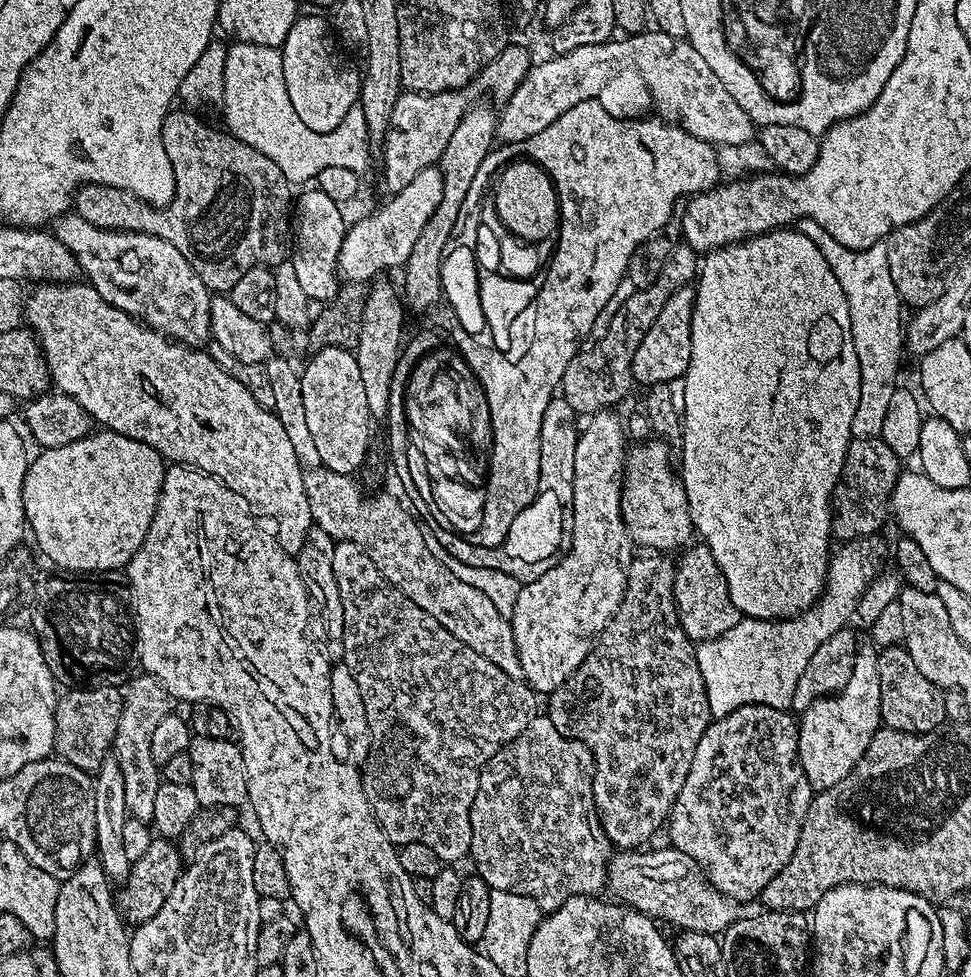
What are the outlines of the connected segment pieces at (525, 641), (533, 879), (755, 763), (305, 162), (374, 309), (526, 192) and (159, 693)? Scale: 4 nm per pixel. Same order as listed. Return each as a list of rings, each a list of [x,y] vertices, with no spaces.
[[[612,410],[595,413],[589,419],[592,421],[583,425],[574,450],[574,480],[570,489],[572,548],[559,564],[543,569],[536,580],[527,581],[520,589],[518,602],[514,602],[510,619],[518,658],[522,662],[522,677],[537,694],[551,694],[555,688],[562,686],[562,682],[566,682],[566,678],[570,678],[570,674],[574,674],[574,670],[578,670],[578,666],[582,666],[600,633],[618,610],[628,585],[628,566],[634,559],[634,545],[624,525],[624,506],[620,494],[620,486],[624,482],[626,443],[624,424],[614,413]]]
[[[547,714],[533,715],[528,722],[528,728],[522,730],[518,738],[514,738],[507,746],[501,748],[499,753],[485,764],[483,772],[480,773],[480,783],[475,785],[476,797],[472,800],[472,809],[469,812],[467,809],[466,812],[472,831],[470,860],[476,863],[475,875],[481,876],[491,889],[510,890],[514,894],[534,898],[534,902],[544,914],[558,910],[558,906],[562,906],[562,902],[566,902],[566,898],[571,896],[596,896],[599,888],[605,887],[608,879],[607,866],[614,855],[614,845],[609,842],[604,832],[598,831],[598,813],[594,802],[595,777],[596,763],[587,746],[577,740],[567,740],[562,734],[558,734],[554,722],[550,722]]]
[[[743,704],[738,706],[730,714],[713,719],[708,729],[702,734],[702,742],[698,742],[698,750],[694,750],[694,762],[690,762],[690,774],[686,774],[686,782],[682,782],[682,790],[678,790],[678,798],[674,802],[672,811],[669,812],[666,824],[666,833],[670,839],[671,847],[682,850],[694,858],[694,862],[704,871],[704,877],[717,888],[720,893],[733,902],[740,900],[756,900],[763,888],[790,862],[794,850],[798,846],[800,827],[808,813],[808,807],[812,804],[814,795],[810,782],[799,762],[799,734],[797,732],[797,721],[792,720],[793,713],[783,708],[766,706],[765,704]]]
[[[232,42],[228,44],[226,54],[226,78],[224,79],[224,124],[229,133],[237,140],[246,142],[254,150],[266,154],[278,170],[287,178],[289,185],[297,186],[303,180],[315,181],[318,170],[326,170],[326,166],[346,166],[346,170],[354,170],[358,173],[365,171],[368,164],[368,131],[366,130],[366,118],[362,118],[362,110],[359,106],[352,108],[346,118],[340,120],[340,125],[329,132],[315,132],[304,125],[294,114],[294,106],[291,97],[286,94],[286,78],[282,74],[282,54],[280,48],[270,46],[254,46],[250,42]]]
[[[388,278],[373,279],[367,289],[362,310],[362,330],[358,330],[358,342],[354,349],[358,371],[362,374],[362,387],[366,389],[368,414],[376,422],[383,421],[387,417],[388,408],[394,404],[392,379],[396,363],[400,361],[402,355],[402,345],[406,340],[406,335],[404,336],[405,307],[402,305],[397,289],[395,292],[391,282],[384,279]]]
[[[526,158],[520,160],[511,161],[498,174],[492,203],[509,233],[527,243],[538,244],[540,240],[551,239],[559,229],[560,198],[543,167]]]
[[[133,675],[123,689],[122,718],[118,718],[118,730],[112,749],[122,772],[128,815],[133,820],[148,822],[154,814],[154,798],[158,794],[158,786],[162,783],[161,769],[150,755],[150,742],[158,722],[162,722],[162,718],[170,714],[170,697],[168,691],[153,676],[139,675]]]

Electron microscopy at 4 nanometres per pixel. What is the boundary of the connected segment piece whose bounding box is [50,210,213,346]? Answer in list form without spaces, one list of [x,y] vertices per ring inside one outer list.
[[[69,210],[60,216],[51,225],[50,231],[56,236],[62,246],[66,246],[76,256],[76,262],[81,273],[86,275],[87,283],[92,285],[94,290],[110,306],[122,310],[126,314],[136,317],[137,320],[145,323],[154,331],[169,340],[177,341],[189,346],[204,346],[209,343],[212,331],[210,330],[210,302],[213,293],[194,274],[190,262],[182,258],[179,250],[174,250],[170,242],[162,238],[154,238],[145,232],[119,232],[118,229],[106,230],[98,226],[90,226],[74,210]]]

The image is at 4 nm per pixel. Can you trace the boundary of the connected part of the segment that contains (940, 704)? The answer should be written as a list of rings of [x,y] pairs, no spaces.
[[[903,646],[884,648],[874,661],[878,666],[878,677],[881,682],[880,718],[883,727],[910,734],[926,734],[945,727],[948,720],[944,701],[945,689],[922,675],[922,670],[918,670],[907,648]]]

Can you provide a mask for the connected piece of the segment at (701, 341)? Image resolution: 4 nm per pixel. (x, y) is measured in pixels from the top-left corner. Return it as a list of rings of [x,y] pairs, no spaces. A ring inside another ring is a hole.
[[[781,226],[770,232],[752,234],[747,240],[716,248],[703,257],[694,284],[696,301],[690,322],[690,366],[682,377],[684,410],[678,475],[686,490],[692,527],[714,556],[714,562],[718,562],[718,570],[722,570],[726,578],[730,602],[734,602],[741,617],[750,620],[782,621],[798,616],[811,608],[824,591],[824,583],[828,581],[830,549],[834,544],[832,491],[840,481],[848,443],[854,438],[850,422],[854,422],[860,393],[858,354],[854,350],[854,334],[850,334],[850,306],[846,306],[846,294],[842,286],[838,286],[838,278],[834,278],[834,270],[830,270],[822,250],[818,250],[806,234],[792,230],[791,227]]]

